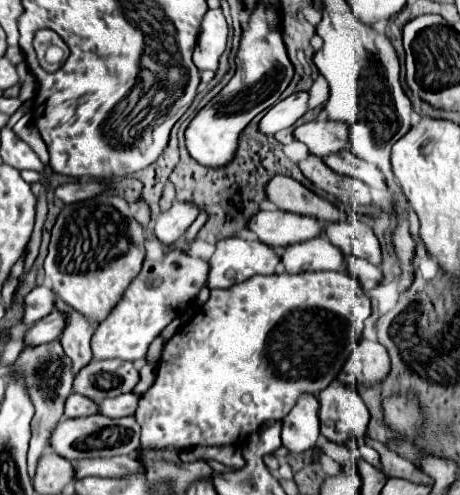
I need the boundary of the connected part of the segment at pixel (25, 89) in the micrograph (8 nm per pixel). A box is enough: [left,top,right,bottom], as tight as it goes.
[16,60,37,102]

